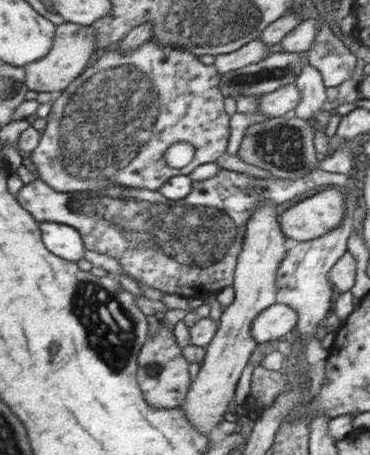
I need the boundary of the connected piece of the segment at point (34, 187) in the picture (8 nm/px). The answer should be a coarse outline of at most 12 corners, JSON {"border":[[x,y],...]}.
{"border":[[227,168],[159,190],[17,193],[164,294],[232,285],[247,221],[348,175]]}

